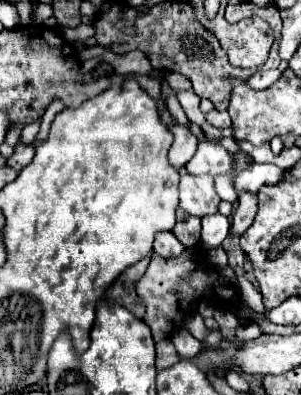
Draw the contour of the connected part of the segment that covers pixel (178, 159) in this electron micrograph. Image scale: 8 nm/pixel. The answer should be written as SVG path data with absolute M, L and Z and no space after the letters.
M176 123L176 125L170 127L170 131L172 131L172 135L174 135L174 143L172 143L172 147L170 147L170 163L180 169L180 167L184 167L184 165L188 163L188 159L194 155L198 141L196 141L196 137L192 135L190 127L184 127L184 125L178 125L178 123Z

